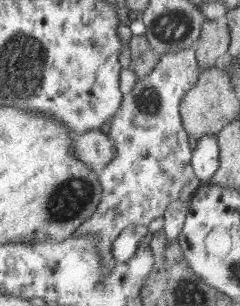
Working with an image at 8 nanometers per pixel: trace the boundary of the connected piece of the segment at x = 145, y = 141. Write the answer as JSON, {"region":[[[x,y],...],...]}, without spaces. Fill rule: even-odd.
{"region":[[[195,45],[187,49],[182,49],[181,51],[173,52],[170,55],[162,56],[159,63],[155,65],[153,71],[144,76],[139,80],[136,86],[133,88],[133,91],[129,94],[124,95],[124,101],[121,105],[120,112],[113,117],[113,120],[105,128],[105,133],[109,133],[109,138],[115,146],[115,159],[104,167],[104,169],[98,170],[99,178],[101,178],[101,184],[104,185],[104,196],[102,197],[100,207],[96,209],[96,212],[88,219],[85,220],[83,225],[77,229],[74,233],[74,238],[81,238],[83,236],[95,234],[99,236],[99,250],[101,250],[100,256],[102,257],[102,273],[110,273],[115,269],[118,259],[113,254],[113,244],[119,240],[121,233],[124,233],[124,230],[130,225],[149,225],[153,223],[155,219],[164,216],[168,211],[168,207],[177,201],[190,201],[190,199],[195,195],[196,191],[200,188],[203,183],[199,178],[197,178],[197,173],[192,165],[192,158],[195,150],[191,147],[191,139],[187,130],[185,130],[183,119],[181,116],[181,105],[185,101],[185,97],[188,96],[188,93],[192,91],[193,86],[197,85],[197,81],[200,80],[201,73],[206,69],[201,69],[201,64],[197,64],[197,48]]]}

